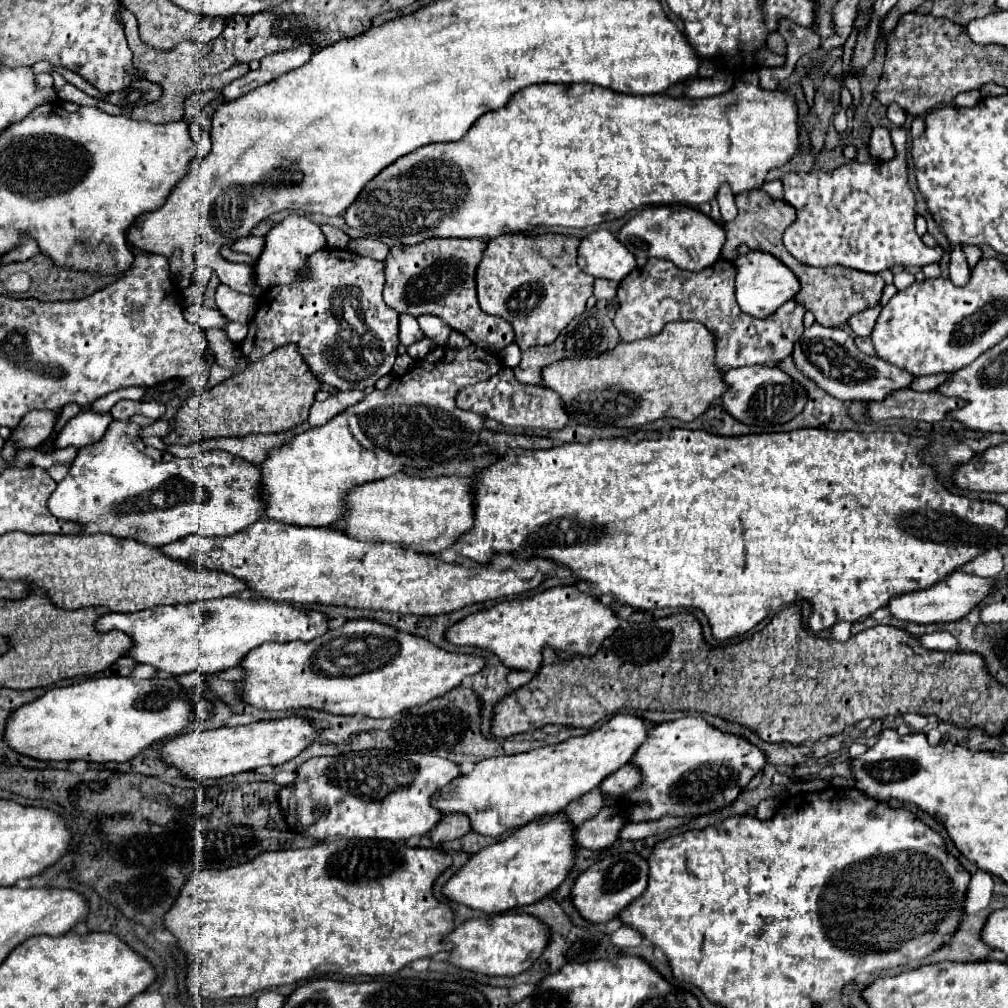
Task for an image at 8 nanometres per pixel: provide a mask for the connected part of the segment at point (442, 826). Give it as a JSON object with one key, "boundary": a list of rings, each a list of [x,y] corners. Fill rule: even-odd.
{"boundary":[[[447,814],[443,816],[443,820],[437,822],[437,826],[429,832],[429,838],[433,844],[443,844],[449,840],[457,840],[461,836],[465,836],[467,832],[471,832],[471,824],[467,820],[467,816],[461,814]]]}

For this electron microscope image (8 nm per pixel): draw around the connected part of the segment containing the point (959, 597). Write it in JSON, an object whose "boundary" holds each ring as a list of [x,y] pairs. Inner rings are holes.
{"boundary":[[[951,572],[947,578],[941,582],[919,590],[919,592],[907,592],[901,596],[893,596],[889,604],[885,606],[893,618],[897,620],[907,620],[915,624],[941,624],[941,622],[955,622],[969,614],[971,608],[975,608],[993,588],[991,578],[979,578],[963,572]]]}

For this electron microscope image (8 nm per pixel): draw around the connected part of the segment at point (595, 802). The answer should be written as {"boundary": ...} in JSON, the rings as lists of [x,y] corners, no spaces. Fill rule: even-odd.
{"boundary":[[[593,790],[573,800],[571,806],[567,804],[567,810],[561,810],[561,814],[567,818],[569,824],[575,826],[583,820],[591,820],[591,816],[595,816],[595,812],[599,812],[601,808],[603,808],[603,798],[599,796],[599,790]]]}

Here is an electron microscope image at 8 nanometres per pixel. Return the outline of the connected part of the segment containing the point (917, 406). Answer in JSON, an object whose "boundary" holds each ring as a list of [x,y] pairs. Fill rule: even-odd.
{"boundary":[[[899,390],[891,392],[881,402],[867,404],[867,416],[871,420],[885,420],[885,418],[911,418],[923,422],[939,422],[951,410],[961,408],[965,402],[959,398],[939,396],[937,392],[913,392],[913,390]]]}

